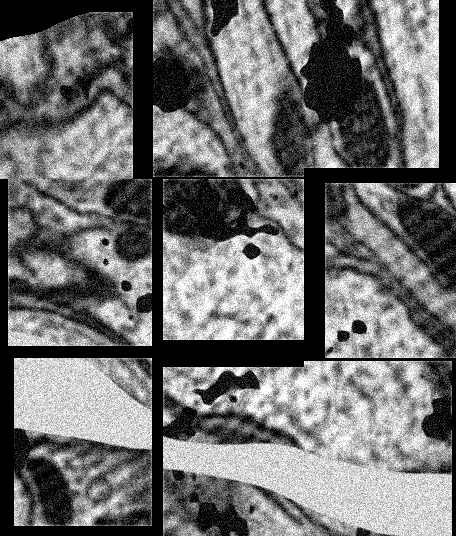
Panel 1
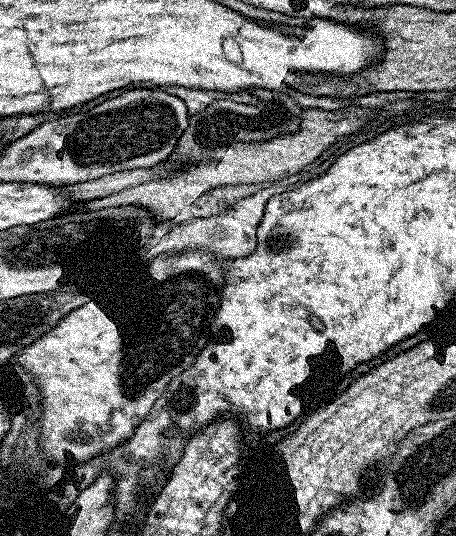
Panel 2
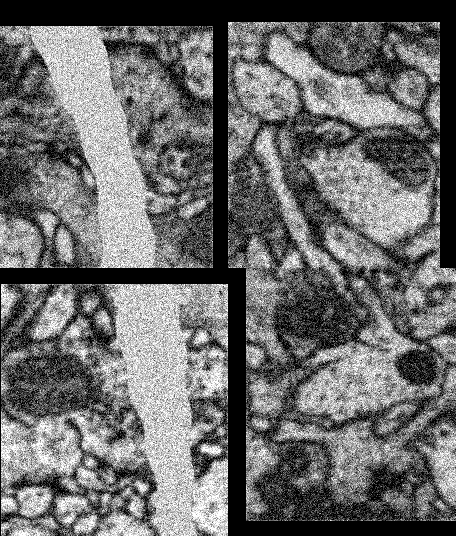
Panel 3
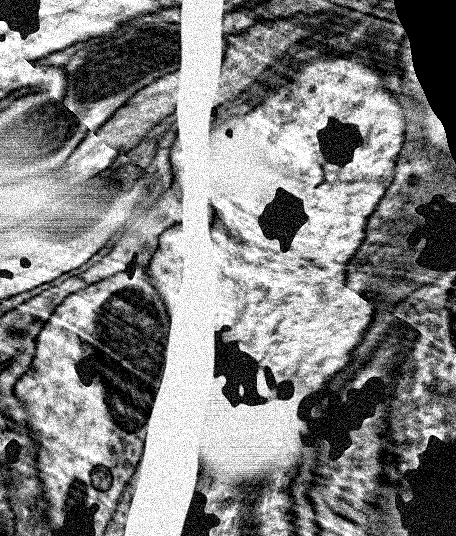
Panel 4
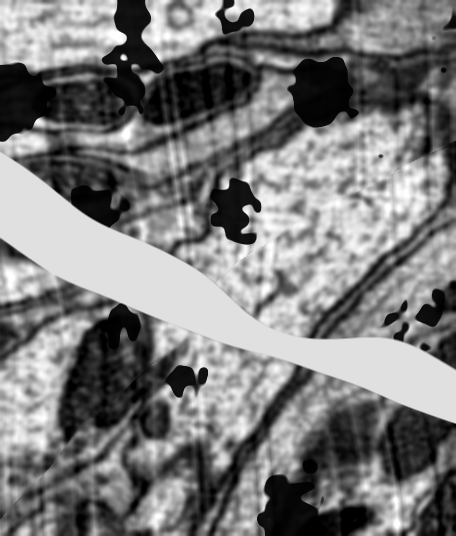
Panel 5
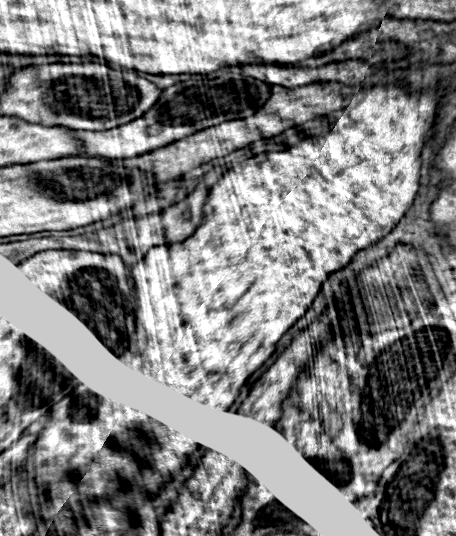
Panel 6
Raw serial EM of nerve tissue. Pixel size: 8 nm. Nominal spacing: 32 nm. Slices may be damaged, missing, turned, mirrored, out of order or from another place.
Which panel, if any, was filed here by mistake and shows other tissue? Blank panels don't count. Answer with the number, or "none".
3

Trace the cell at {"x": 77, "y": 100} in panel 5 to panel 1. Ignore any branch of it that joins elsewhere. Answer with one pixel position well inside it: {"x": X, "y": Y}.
{"x": 362, "y": 127}

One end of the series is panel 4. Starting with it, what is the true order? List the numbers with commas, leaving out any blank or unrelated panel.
4, 6, 1, 5, 2

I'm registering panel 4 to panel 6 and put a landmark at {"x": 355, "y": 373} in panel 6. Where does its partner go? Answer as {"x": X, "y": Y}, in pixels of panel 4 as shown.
{"x": 436, "y": 322}

